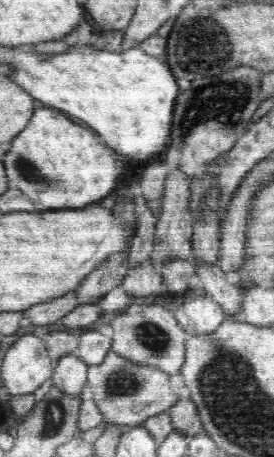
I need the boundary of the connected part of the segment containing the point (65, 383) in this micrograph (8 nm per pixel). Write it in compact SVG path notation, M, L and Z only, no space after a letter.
M75 352L59 358L54 366L53 386L70 396L88 396L87 372L88 365L75 357Z

